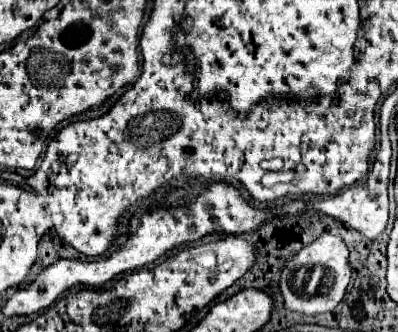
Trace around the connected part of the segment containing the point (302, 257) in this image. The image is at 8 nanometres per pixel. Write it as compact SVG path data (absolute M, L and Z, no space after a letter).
M324 233L314 243L306 245L282 271L280 293L284 297L284 305L290 311L298 311L304 315L320 315L332 311L344 297L346 287L350 283L352 267L348 263L348 247L346 243L332 235Z

